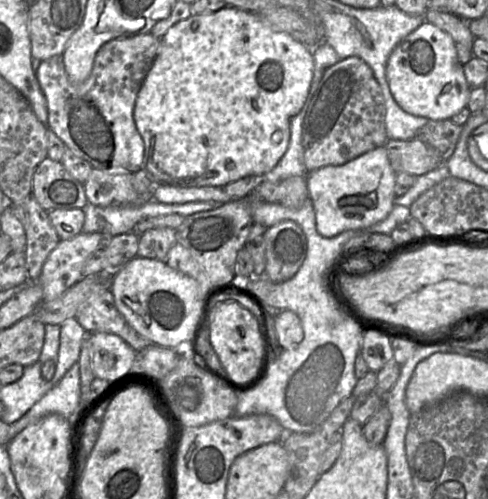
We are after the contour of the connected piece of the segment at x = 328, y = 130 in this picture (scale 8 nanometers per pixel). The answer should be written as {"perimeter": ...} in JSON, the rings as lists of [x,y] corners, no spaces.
{"perimeter":[[[348,57],[346,59],[341,59],[339,62],[328,68],[322,80],[319,83],[319,86],[316,92],[313,94],[312,98],[309,100],[309,92],[306,100],[306,114],[302,126],[302,147],[303,147],[303,161],[307,172],[317,170],[325,166],[334,166],[345,164],[368,151],[371,151],[377,147],[384,146],[387,141],[386,128],[385,128],[385,116],[386,116],[386,107],[384,102],[384,97],[382,90],[376,81],[373,71],[368,66],[366,62],[358,57]]]}

